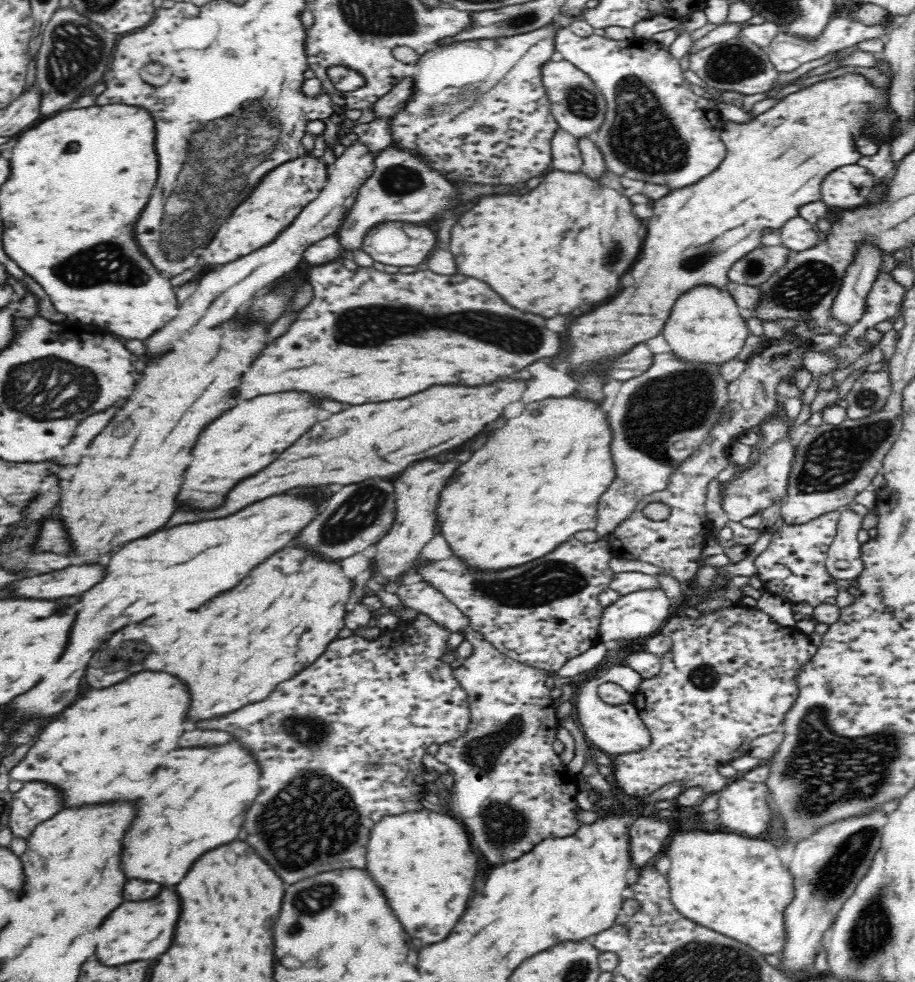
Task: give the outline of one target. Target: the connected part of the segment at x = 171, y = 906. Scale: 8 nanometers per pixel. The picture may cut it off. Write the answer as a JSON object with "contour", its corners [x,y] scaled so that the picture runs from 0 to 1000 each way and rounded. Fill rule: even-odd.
{"contour":[[[177,902],[173,912],[164,916],[153,916],[153,919],[136,919],[131,925],[127,925],[109,943],[107,951],[107,969],[105,974],[120,984],[138,982],[144,978],[168,978],[175,971],[179,971],[192,949],[192,941],[197,937],[199,929],[199,916],[192,910],[188,902]]]}

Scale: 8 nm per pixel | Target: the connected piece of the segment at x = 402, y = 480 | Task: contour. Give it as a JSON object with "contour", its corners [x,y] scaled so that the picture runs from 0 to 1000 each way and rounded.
{"contour":[[[466,466],[448,473],[444,481],[431,489],[433,502],[433,525],[426,542],[411,553],[412,563],[407,570],[410,587],[425,592],[438,585],[460,564],[463,555],[472,548],[473,538],[479,531],[479,509],[496,483],[498,470],[481,470],[479,466]]]}

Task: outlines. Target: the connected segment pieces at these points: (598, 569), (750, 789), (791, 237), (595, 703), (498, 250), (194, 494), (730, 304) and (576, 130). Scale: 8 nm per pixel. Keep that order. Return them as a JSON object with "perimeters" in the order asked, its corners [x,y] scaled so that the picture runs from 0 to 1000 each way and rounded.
{"perimeters":[[[[625,548],[597,566],[565,577],[520,580],[496,564],[487,570],[467,571],[461,574],[461,578],[457,578],[457,584],[507,624],[514,640],[525,643],[527,649],[540,656],[546,664],[570,676],[608,684],[619,672],[638,666],[656,654],[654,634],[659,617],[655,614],[655,607],[671,591],[672,582],[667,577],[669,567],[664,550],[638,553]]],[[[813,791],[787,805],[786,838],[795,847],[804,847],[820,853],[839,845],[844,827],[839,823],[835,797],[820,797]]],[[[877,220],[861,224],[850,237],[855,249],[863,253],[867,257],[890,253],[890,251],[894,251],[894,246],[897,246],[890,227]]],[[[650,693],[634,698],[636,705],[627,716],[627,730],[633,731],[636,737],[634,739],[638,741],[637,746],[647,754],[650,760],[669,771],[706,764],[713,758],[713,748],[692,716],[662,717],[656,713],[652,699]]],[[[602,171],[595,176],[595,179],[590,179],[590,185],[585,191],[574,192],[569,196],[562,197],[539,197],[532,198],[530,200],[526,200],[514,212],[510,214],[494,230],[493,232],[493,244],[492,248],[494,248],[494,257],[496,257],[496,261],[498,261],[498,269],[501,269],[501,277],[505,277],[505,279],[509,279],[509,281],[515,281],[518,283],[525,283],[525,285],[529,285],[529,287],[533,287],[544,299],[549,299],[560,312],[566,312],[566,314],[570,314],[570,316],[575,316],[575,318],[584,318],[584,320],[595,320],[595,322],[605,322],[605,320],[621,320],[621,318],[625,318],[627,314],[632,314],[632,312],[638,312],[638,310],[645,310],[645,308],[656,308],[656,305],[662,305],[664,301],[671,301],[673,297],[675,297],[675,293],[678,293],[678,283],[691,273],[691,269],[693,269],[693,265],[697,263],[697,259],[699,259],[699,255],[702,255],[702,248],[707,240],[707,230],[704,228],[704,223],[699,222],[699,220],[695,220],[695,216],[693,216],[693,208],[691,208],[690,196],[682,190],[680,187],[680,183],[678,183],[678,178],[671,176],[671,174],[662,171],[659,178],[656,178],[654,181],[647,181],[645,178],[640,177],[640,175],[636,175],[635,173],[631,173],[630,175],[619,175],[613,173],[608,173]]],[[[302,399],[297,403],[280,403],[278,407],[262,409],[221,440],[212,456],[214,468],[203,479],[203,491],[199,493],[195,511],[210,511],[212,515],[225,517],[240,513],[258,491],[299,470],[313,456],[348,432],[350,418],[350,409],[337,399]]],[[[765,288],[746,297],[739,305],[723,338],[733,357],[743,367],[763,371],[791,371],[809,360],[815,345],[821,342],[809,313],[796,294]]],[[[599,60],[591,65],[591,80],[599,99],[600,113],[611,129],[632,140],[644,137],[658,127],[663,113],[663,104],[651,85],[640,73],[623,62]]]]}

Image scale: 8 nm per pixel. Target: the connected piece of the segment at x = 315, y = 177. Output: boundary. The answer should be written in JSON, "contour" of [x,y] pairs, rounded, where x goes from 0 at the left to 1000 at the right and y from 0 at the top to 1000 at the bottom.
{"contour":[[[330,151],[330,156],[323,161],[311,163],[291,175],[270,202],[251,217],[247,228],[236,235],[236,240],[223,255],[221,267],[236,270],[252,268],[296,247],[356,189],[357,173],[358,168],[351,160]]]}

